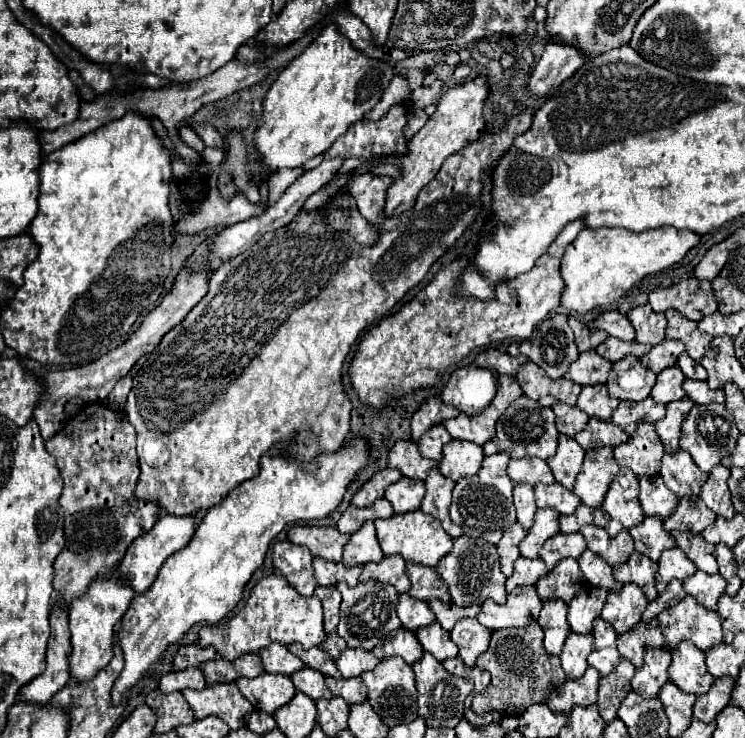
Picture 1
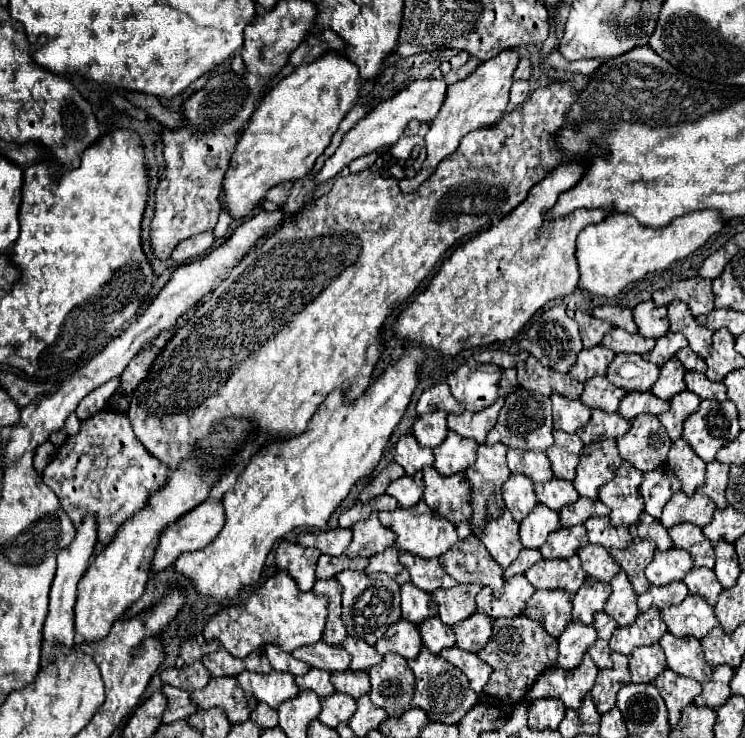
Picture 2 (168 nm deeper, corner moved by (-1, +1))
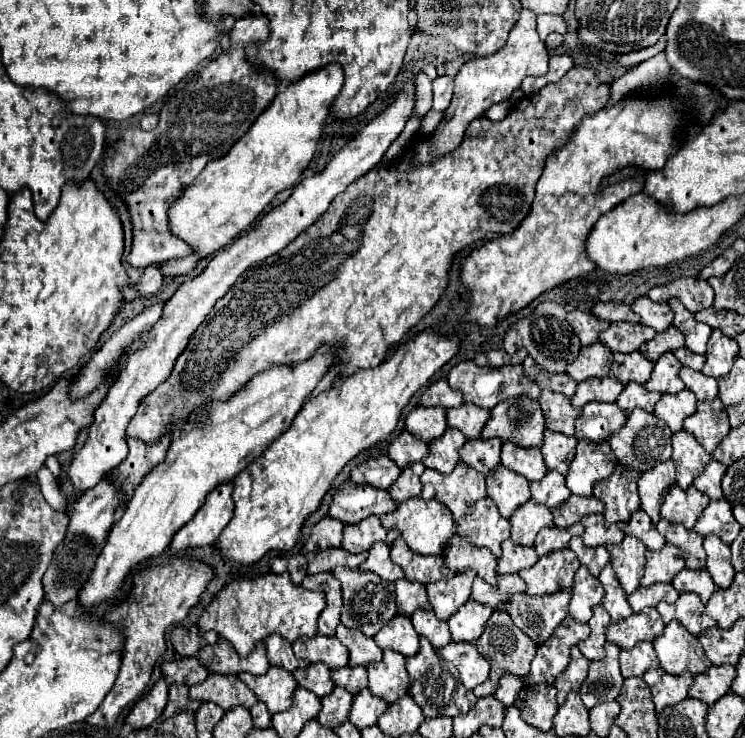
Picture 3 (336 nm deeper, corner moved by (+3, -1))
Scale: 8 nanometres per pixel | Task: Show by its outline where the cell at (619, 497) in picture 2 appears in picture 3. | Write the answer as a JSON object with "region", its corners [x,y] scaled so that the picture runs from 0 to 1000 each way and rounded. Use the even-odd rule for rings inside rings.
{"region":[[[831,629],[826,640],[801,653],[796,661],[796,672],[812,680],[812,707],[815,713],[828,707],[842,707],[844,699],[858,691],[858,669],[855,669],[858,640],[844,631]]]}

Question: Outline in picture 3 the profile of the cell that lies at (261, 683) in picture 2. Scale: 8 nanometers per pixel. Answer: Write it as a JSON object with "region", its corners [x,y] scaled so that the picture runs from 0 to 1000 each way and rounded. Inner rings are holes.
{"region":[[[364,902],[361,911],[353,916],[340,916],[334,911],[323,911],[321,919],[337,932],[337,938],[345,940],[345,946],[353,954],[358,954],[358,962],[364,967],[380,965],[391,957],[391,943],[399,932],[399,924],[388,908]]]}

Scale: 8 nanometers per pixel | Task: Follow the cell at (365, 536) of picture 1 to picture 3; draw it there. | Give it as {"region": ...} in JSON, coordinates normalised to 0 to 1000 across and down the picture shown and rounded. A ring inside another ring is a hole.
{"region":[[[495,699],[487,707],[466,710],[460,715],[460,745],[466,748],[490,748],[498,743],[498,737],[514,732],[519,737],[528,737],[536,729],[536,718],[517,718],[509,707],[509,699]]]}

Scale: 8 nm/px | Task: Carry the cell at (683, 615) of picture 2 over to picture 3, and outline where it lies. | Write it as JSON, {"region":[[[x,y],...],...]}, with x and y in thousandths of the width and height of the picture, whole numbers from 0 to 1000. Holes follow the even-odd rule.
{"region":[[[919,802],[911,808],[911,813],[906,818],[895,818],[895,816],[885,816],[882,821],[887,837],[893,846],[898,846],[901,840],[911,840],[928,859],[938,859],[954,848],[960,848],[962,843],[957,837],[952,837],[946,832],[946,821],[941,816],[941,810],[930,802]]]}

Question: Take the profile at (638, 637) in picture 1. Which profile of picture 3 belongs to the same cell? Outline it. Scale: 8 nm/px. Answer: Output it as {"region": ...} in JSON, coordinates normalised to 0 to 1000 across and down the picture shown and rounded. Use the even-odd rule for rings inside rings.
{"region":[[[879,824],[847,832],[842,840],[831,840],[815,848],[815,867],[826,870],[831,878],[850,878],[855,870],[879,867],[890,859],[890,840]]]}

